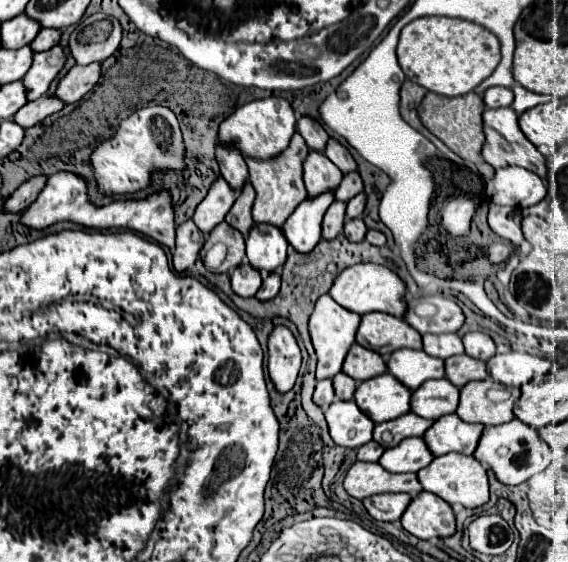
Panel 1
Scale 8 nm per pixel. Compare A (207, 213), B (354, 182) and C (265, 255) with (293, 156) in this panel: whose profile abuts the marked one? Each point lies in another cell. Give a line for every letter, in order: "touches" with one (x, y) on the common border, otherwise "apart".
A: apart
B: apart
C: touches (269, 223)

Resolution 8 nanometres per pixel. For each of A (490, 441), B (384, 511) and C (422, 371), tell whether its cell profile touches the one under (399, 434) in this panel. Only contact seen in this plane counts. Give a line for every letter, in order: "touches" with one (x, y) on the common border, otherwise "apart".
A: apart
B: apart
C: apart

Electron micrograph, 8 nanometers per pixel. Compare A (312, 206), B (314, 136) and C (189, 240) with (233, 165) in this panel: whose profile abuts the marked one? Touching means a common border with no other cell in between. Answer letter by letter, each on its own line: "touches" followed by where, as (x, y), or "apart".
A: apart
B: apart
C: apart

